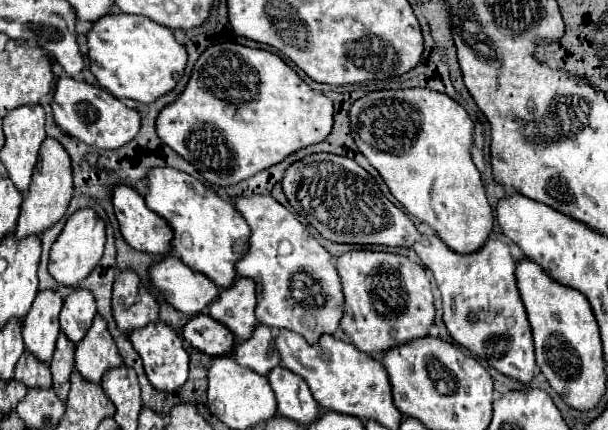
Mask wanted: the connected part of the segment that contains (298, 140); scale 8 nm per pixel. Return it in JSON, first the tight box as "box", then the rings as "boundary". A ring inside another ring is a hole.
{"box":[157,43,333,185],"boundary":[[[217,43],[217,45],[211,45],[195,63],[195,69],[193,69],[193,75],[189,79],[189,85],[185,87],[185,91],[179,95],[179,99],[171,105],[167,105],[161,115],[157,117],[157,133],[161,135],[161,141],[165,145],[169,145],[175,153],[179,153],[185,161],[189,161],[191,165],[197,167],[197,171],[209,181],[209,183],[215,183],[215,185],[235,185],[239,181],[245,181],[249,179],[251,175],[259,173],[259,171],[265,171],[277,163],[281,163],[283,159],[287,159],[289,155],[293,155],[295,151],[303,149],[303,147],[309,147],[309,145],[315,145],[315,143],[321,143],[327,139],[327,135],[331,133],[333,129],[333,101],[317,91],[313,91],[303,79],[299,79],[299,75],[281,59],[277,57],[275,53],[269,53],[269,51],[263,51],[263,49],[249,49],[245,45],[237,45],[237,43]]]}

